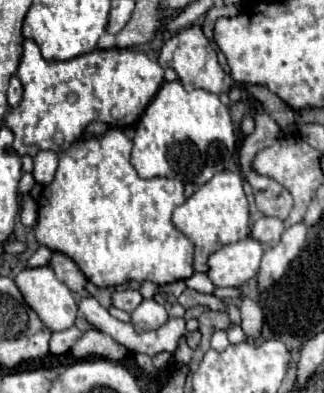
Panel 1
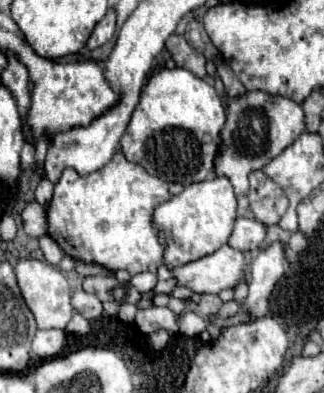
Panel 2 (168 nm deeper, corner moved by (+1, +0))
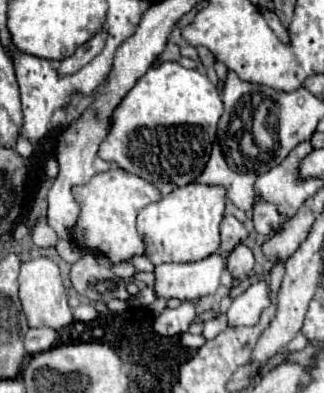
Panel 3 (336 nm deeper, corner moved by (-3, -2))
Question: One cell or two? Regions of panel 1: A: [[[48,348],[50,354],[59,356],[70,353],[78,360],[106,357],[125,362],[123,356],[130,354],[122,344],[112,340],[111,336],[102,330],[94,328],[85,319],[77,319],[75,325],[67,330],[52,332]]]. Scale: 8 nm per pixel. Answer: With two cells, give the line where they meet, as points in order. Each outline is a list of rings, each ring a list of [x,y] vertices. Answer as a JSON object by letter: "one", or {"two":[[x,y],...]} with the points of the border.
{"A":{"two":[[93,327],[87,329],[72,344],[70,352]]}}

